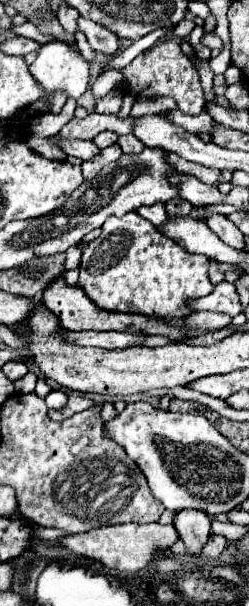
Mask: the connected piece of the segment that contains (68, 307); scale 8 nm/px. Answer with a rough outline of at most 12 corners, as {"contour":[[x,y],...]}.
{"contour":[[64,273],[48,283],[44,305],[68,331],[136,331],[184,339],[170,327],[136,313],[98,309]]}

